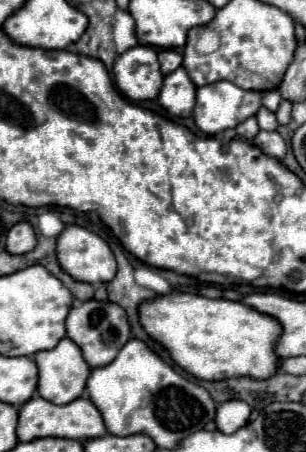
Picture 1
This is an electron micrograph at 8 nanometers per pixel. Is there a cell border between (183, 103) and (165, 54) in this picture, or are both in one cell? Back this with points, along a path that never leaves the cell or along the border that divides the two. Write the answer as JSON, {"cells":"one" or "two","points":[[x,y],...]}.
{"cells":"two","points":[[164,76],[172,74],[172,71],[176,71],[176,69],[181,66]]}

